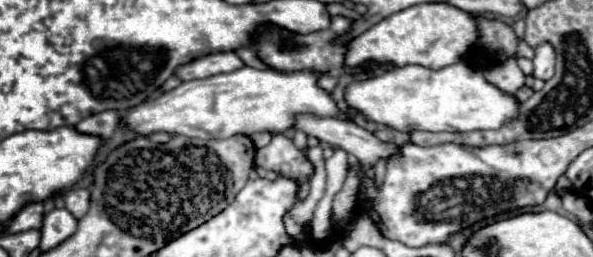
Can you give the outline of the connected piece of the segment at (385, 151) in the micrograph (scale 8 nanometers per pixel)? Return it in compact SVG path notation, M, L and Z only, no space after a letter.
M298 115L296 129L304 131L310 137L318 137L324 143L340 147L346 153L352 153L358 159L362 171L368 171L380 159L388 161L390 157L400 155L400 147L396 143L380 141L374 133L358 127L354 121Z

